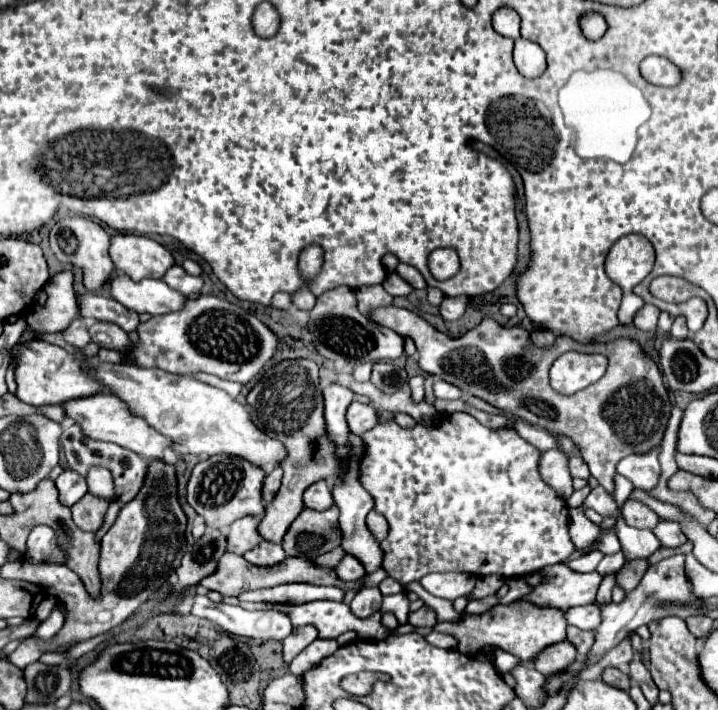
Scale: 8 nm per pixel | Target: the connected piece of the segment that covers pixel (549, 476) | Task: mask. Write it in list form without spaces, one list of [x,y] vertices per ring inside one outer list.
[[[546,461],[540,465],[542,479],[564,499],[572,493],[572,477],[568,473],[568,461]]]

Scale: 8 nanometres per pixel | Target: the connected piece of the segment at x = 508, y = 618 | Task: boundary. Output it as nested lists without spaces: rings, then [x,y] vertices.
[[[512,601],[508,605],[494,605],[492,609],[488,609],[482,615],[462,613],[462,621],[458,625],[438,623],[438,627],[434,631],[452,635],[458,643],[458,651],[466,653],[466,655],[474,655],[484,645],[496,645],[496,647],[520,657],[522,661],[532,661],[548,645],[564,641],[566,627],[568,627],[568,623],[564,619],[562,609],[540,607],[530,601]]]

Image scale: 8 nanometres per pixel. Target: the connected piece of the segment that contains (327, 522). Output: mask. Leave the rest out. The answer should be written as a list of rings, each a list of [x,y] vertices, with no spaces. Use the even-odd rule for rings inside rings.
[[[330,507],[326,511],[314,511],[314,509],[304,509],[294,523],[290,525],[286,537],[282,539],[282,547],[288,555],[292,557],[306,557],[306,559],[314,559],[316,555],[322,555],[334,547],[340,545],[340,527],[338,527],[338,507]],[[300,533],[318,533],[324,537],[324,545],[314,551],[314,553],[300,553],[296,549],[296,537]]]

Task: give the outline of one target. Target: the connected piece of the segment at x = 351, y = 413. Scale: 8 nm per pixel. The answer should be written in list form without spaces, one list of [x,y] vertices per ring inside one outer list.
[[[352,401],[350,407],[348,407],[348,413],[346,413],[346,421],[348,421],[348,427],[354,435],[364,435],[368,429],[372,429],[376,423],[378,423],[378,415],[376,415],[376,409],[374,405],[364,405],[360,401]]]

